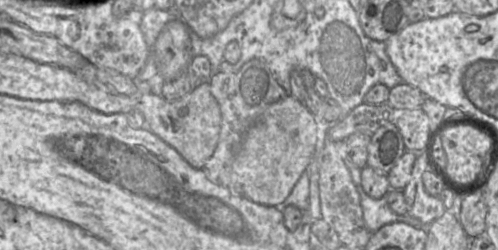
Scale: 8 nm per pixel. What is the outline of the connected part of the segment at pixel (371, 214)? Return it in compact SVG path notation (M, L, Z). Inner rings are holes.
M356 188L359 196L363 219L370 233L391 223L404 223L412 227L423 228L425 225L410 215L398 215L391 210L385 198L374 199L368 196L362 188Z

